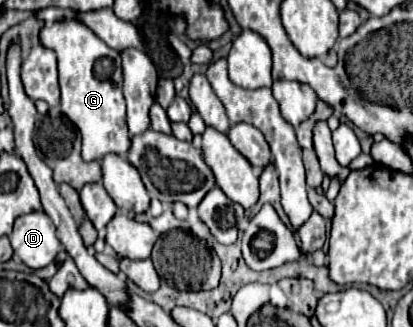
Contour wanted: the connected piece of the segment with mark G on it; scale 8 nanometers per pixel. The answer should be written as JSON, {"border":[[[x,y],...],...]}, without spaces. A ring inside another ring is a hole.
{"border":[[[63,19],[53,25],[39,29],[39,41],[43,47],[53,49],[59,61],[59,85],[61,85],[61,111],[67,115],[83,137],[83,159],[95,161],[107,153],[117,153],[121,157],[129,151],[129,131],[125,123],[125,99],[121,93],[121,55],[119,51],[107,47],[83,21]],[[97,61],[109,63],[109,67],[97,75]]]}

